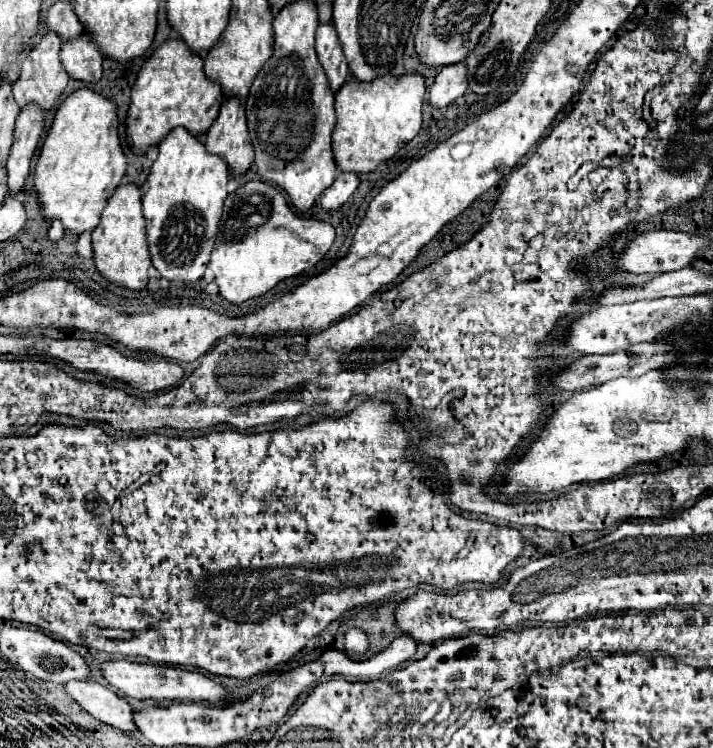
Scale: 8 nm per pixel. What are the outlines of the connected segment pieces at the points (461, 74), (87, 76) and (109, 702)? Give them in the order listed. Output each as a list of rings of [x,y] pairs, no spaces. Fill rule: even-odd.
[[[451,64],[443,66],[437,76],[435,84],[429,90],[429,104],[433,108],[447,108],[457,98],[467,92],[467,78],[465,78],[465,64]]]
[[[81,34],[77,40],[61,46],[61,64],[69,78],[95,84],[101,78],[103,56],[91,38]]]
[[[67,682],[65,692],[93,718],[97,718],[103,724],[109,724],[113,728],[119,728],[123,732],[135,732],[133,722],[133,708],[119,698],[115,692],[107,690],[99,682]]]

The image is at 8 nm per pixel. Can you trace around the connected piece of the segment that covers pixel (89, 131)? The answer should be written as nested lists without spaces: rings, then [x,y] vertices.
[[[77,90],[59,106],[43,142],[33,174],[41,216],[47,222],[61,220],[65,234],[71,238],[95,230],[107,198],[125,176],[127,162],[117,126],[115,102],[93,90]]]

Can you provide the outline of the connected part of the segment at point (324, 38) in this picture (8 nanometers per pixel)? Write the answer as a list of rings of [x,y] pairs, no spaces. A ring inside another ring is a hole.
[[[323,24],[317,28],[315,50],[317,50],[317,58],[327,74],[331,90],[337,92],[343,86],[343,82],[347,82],[349,68],[347,68],[347,62],[345,62],[345,56],[343,56],[343,50],[337,40],[337,32],[335,32],[333,24]]]

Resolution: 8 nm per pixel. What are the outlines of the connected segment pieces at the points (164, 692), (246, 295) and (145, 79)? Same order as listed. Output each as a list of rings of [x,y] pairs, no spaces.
[[[109,660],[101,664],[103,678],[115,686],[121,694],[137,698],[137,700],[177,700],[177,702],[229,702],[227,692],[213,682],[209,676],[197,670],[183,670],[175,666],[155,666],[155,664],[137,664],[129,660]]]
[[[247,182],[225,200],[209,268],[223,300],[239,306],[267,294],[281,280],[313,268],[323,260],[333,242],[335,230],[331,224],[297,216],[275,186]]]
[[[167,40],[165,44],[161,44],[153,52],[153,56],[143,64],[143,68],[137,74],[137,82],[131,90],[131,106],[129,106],[129,112],[127,112],[127,118],[125,118],[127,144],[131,146],[131,150],[135,154],[143,154],[149,146],[159,144],[177,126],[183,126],[193,136],[201,136],[215,122],[215,118],[219,114],[219,108],[221,108],[221,100],[223,98],[221,98],[219,84],[207,80],[205,74],[203,74],[201,56],[191,54],[191,50],[185,46],[183,40]]]

